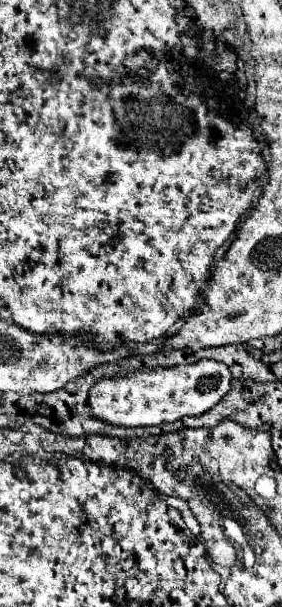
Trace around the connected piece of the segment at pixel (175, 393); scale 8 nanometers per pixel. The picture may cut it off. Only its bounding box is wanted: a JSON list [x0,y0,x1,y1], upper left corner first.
[88,360,232,426]

